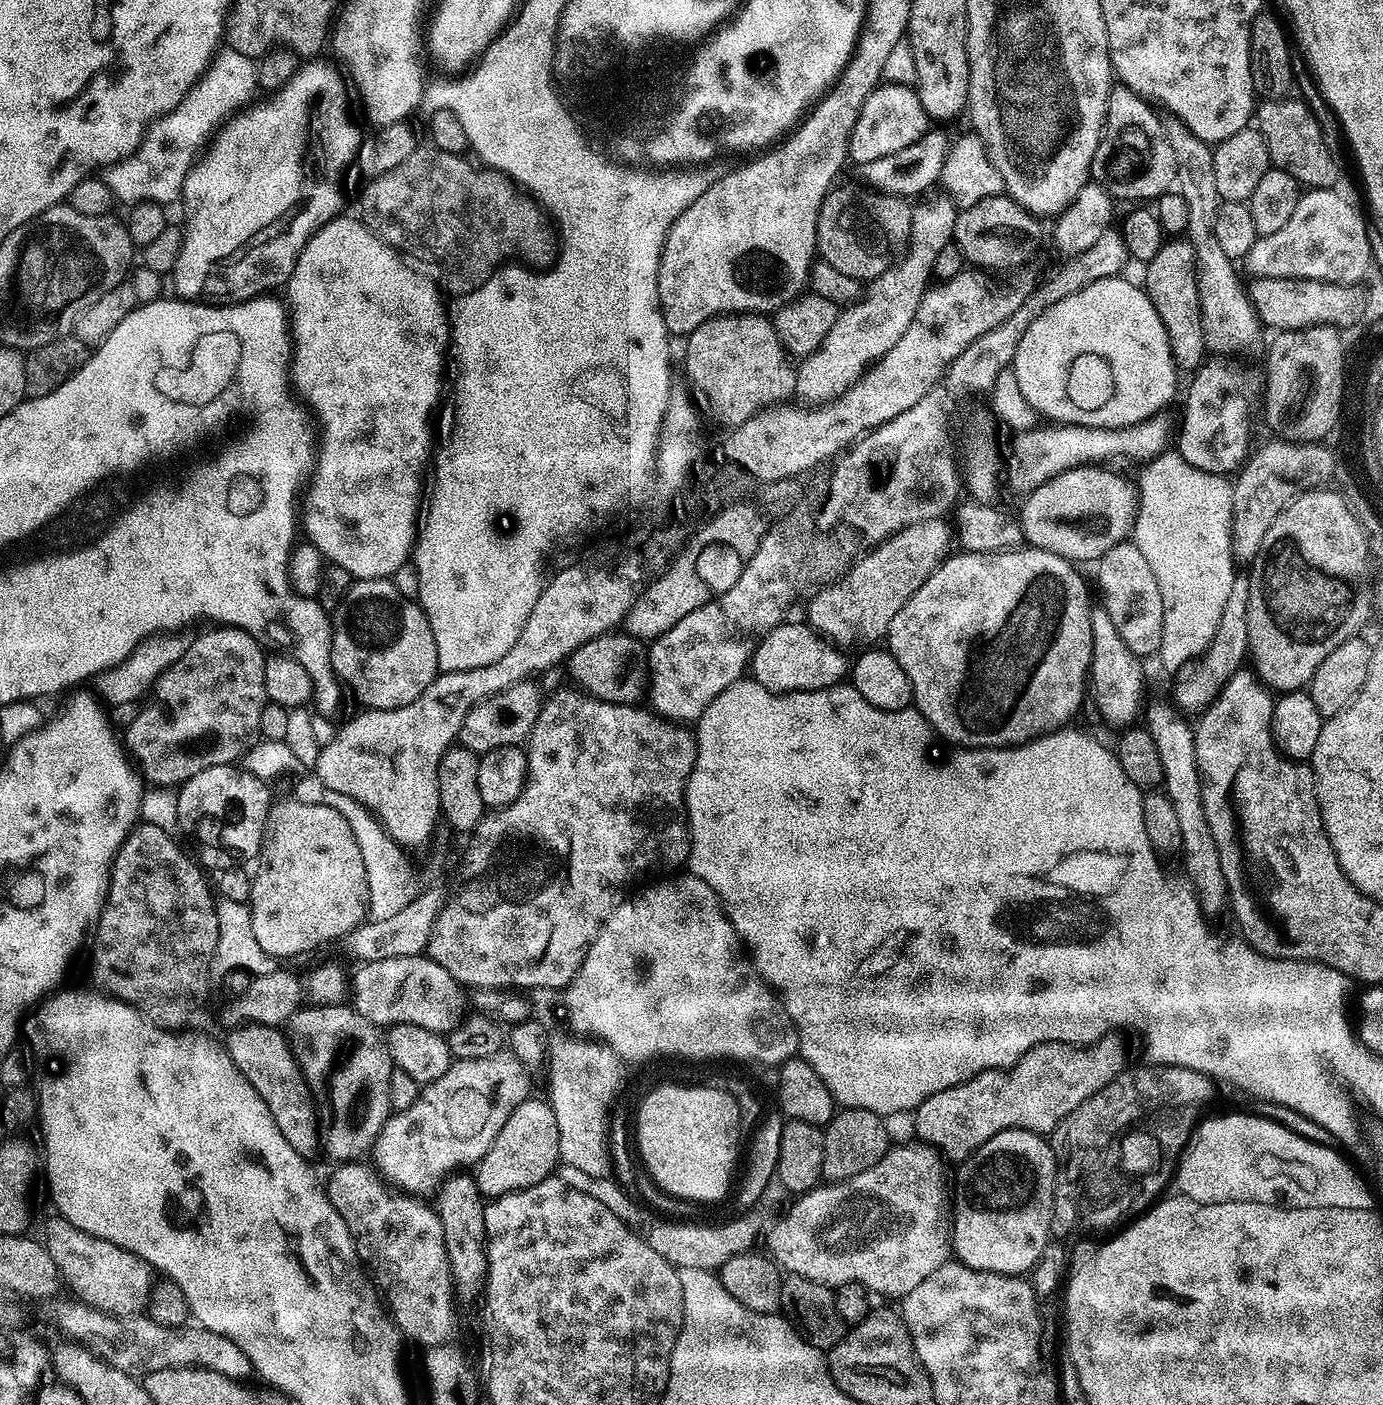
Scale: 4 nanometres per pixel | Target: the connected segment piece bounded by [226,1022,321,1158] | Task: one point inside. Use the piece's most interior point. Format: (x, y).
(263, 1053)

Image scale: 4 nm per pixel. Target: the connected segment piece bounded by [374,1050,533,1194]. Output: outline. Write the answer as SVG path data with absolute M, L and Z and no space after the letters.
M510 1050L490 1058L456 1060L442 1078L423 1085L414 1106L389 1115L374 1145L375 1167L389 1183L410 1194L431 1193L453 1170L475 1165L494 1146L506 1118L533 1095L528 1072L529 1065Z

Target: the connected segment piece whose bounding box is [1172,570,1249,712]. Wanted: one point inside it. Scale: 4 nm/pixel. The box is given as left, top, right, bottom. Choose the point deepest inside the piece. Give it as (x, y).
(1229, 646)

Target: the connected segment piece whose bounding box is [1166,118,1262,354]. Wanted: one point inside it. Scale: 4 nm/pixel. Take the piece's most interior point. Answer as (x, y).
(1229, 323)

